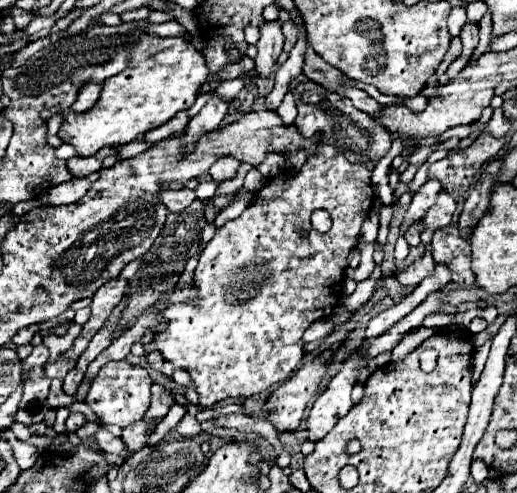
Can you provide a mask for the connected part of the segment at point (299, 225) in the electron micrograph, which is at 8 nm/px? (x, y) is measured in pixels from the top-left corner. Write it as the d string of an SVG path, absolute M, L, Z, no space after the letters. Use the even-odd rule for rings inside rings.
M319 144L317 150L313 154L307 156L307 162L301 166L301 170L297 170L295 174L287 174L287 172L281 172L273 178L267 180L267 184L255 194L255 200L243 210L243 214L235 220L229 220L225 222L221 228L217 228L213 240L205 246L201 258L199 258L199 264L195 268L195 286L199 290L199 302L197 306L191 306L191 304L177 304L177 306L169 306L169 310L165 310L165 320L167 320L167 330L159 332L155 338L153 338L153 344L147 344L145 346L145 352L151 352L151 350L159 350L163 354L165 360L171 360L177 368L185 368L195 386L197 386L197 394L199 394L199 402L201 406L211 406L219 400L225 400L225 398L239 398L239 396L251 396L251 394L257 394L277 382L283 382L289 378L289 374L293 370L299 368L301 364L301 358L303 358L303 342L301 342L301 336L303 332L315 322L315 320L321 320L321 318L327 318L331 314L331 310L339 304L341 300L341 282L343 282L343 272L347 268L347 254L351 252L351 248L355 248L357 244L357 238L359 238L359 232L361 232L361 224L363 220L367 218L369 214L369 208L373 204L373 186L371 186L371 170L375 168L375 160L369 160L365 164L349 164L349 162L343 162L343 156L337 152L337 148L333 146L327 146L327 144ZM317 208L325 208L329 214L331 214L331 220L333 220L333 226L327 234L321 234L317 230L313 230L311 222L309 222L309 216L313 210Z

